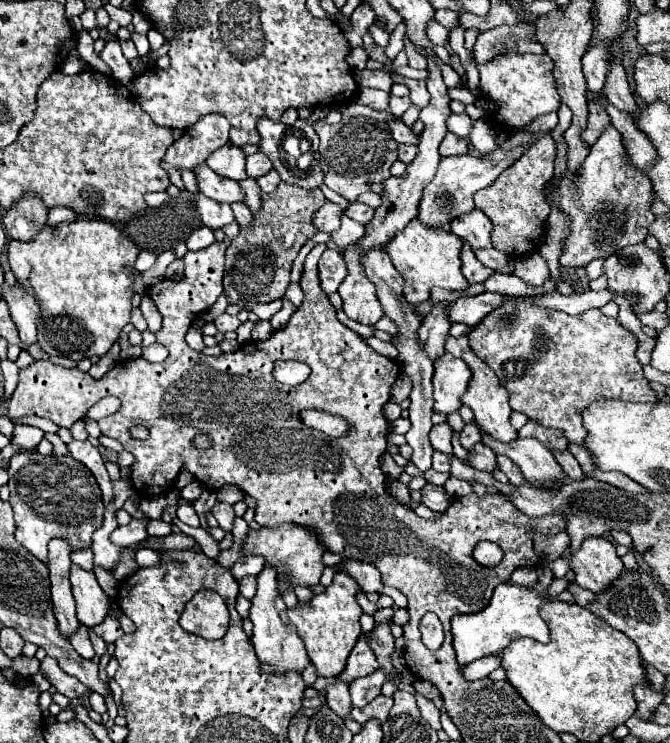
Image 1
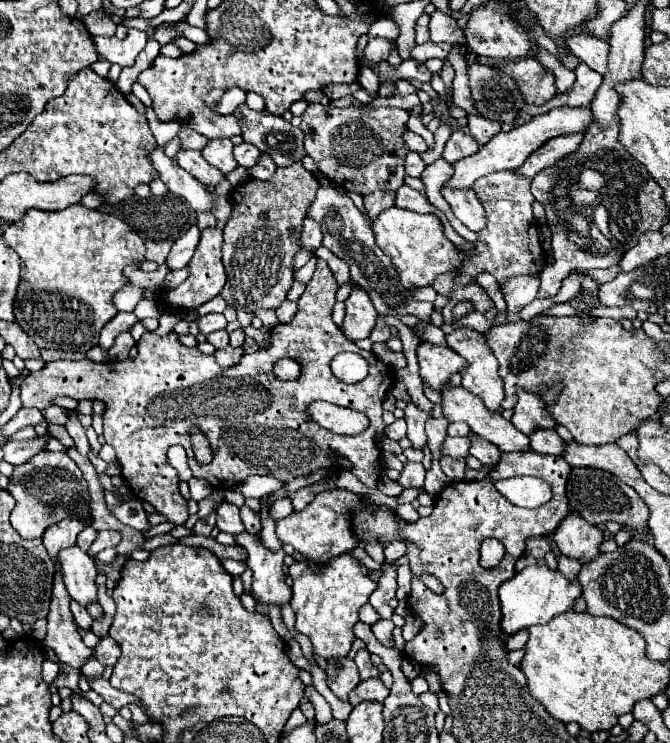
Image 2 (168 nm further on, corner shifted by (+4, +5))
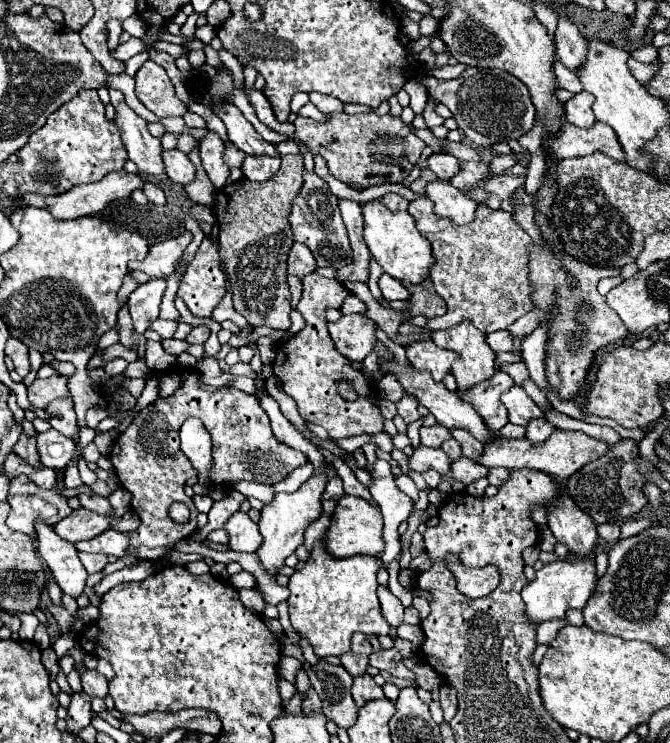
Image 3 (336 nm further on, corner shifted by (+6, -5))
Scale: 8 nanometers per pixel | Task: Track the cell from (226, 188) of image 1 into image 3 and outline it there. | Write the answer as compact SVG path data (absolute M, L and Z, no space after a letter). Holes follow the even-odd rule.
M164 150L162 152L162 160L164 160L164 172L168 174L168 178L176 184L186 186L188 182L194 180L194 166L188 160L188 156L180 150Z

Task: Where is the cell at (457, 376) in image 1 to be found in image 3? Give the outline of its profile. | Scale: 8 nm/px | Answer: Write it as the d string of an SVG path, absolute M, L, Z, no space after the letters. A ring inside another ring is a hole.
M418 340L406 346L406 358L412 366L418 370L430 370L432 378L436 382L442 382L442 378L450 372L452 362L458 358L452 350L436 348L432 340Z

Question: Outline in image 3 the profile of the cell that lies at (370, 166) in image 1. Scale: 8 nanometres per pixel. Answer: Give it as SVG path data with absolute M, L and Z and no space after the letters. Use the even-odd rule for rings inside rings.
M330 112L330 118L316 122L312 118L296 118L296 138L304 142L310 150L322 154L328 162L332 176L354 186L378 186L384 182L402 182L416 166L424 142L416 136L412 126L404 124L402 118L390 114L354 114Z

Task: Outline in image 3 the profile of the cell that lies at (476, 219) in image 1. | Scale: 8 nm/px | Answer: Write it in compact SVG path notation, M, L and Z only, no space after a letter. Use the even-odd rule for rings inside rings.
M434 180L426 184L426 196L434 202L434 212L444 218L452 218L456 224L468 224L474 220L476 202L450 182Z

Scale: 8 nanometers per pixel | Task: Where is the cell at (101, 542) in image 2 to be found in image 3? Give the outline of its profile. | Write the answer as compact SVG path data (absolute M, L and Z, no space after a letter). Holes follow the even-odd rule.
M78 554L78 556L80 556L80 562L84 564L88 574L100 572L106 566L106 556L104 554Z

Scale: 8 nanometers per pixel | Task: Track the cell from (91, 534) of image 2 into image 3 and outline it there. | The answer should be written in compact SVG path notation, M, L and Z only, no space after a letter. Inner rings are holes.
M106 530L94 540L88 542L78 542L76 544L78 552L90 552L90 554L114 554L114 556L124 556L128 548L128 534L116 532L116 530Z

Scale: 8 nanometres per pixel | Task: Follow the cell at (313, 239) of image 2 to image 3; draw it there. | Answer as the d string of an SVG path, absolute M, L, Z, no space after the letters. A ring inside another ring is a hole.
M292 244L288 252L288 274L294 274L298 278L304 278L306 274L316 270L316 260L312 252L304 244Z

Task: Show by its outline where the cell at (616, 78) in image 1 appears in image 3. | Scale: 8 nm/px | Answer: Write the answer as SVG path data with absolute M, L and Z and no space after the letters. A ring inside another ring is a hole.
M558 16L558 28L554 34L556 40L556 54L558 60L570 68L576 70L584 64L586 60L586 38L582 38L582 34L578 32L576 24L566 18L566 16Z

